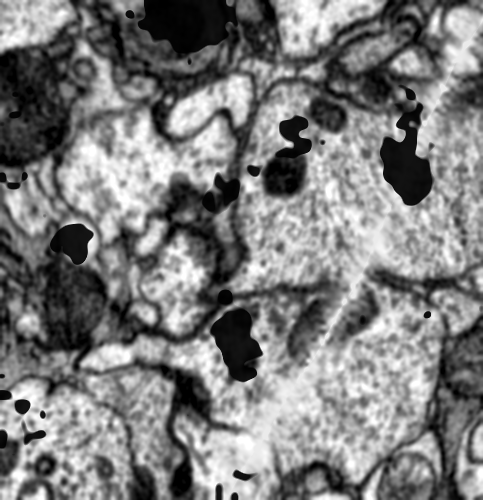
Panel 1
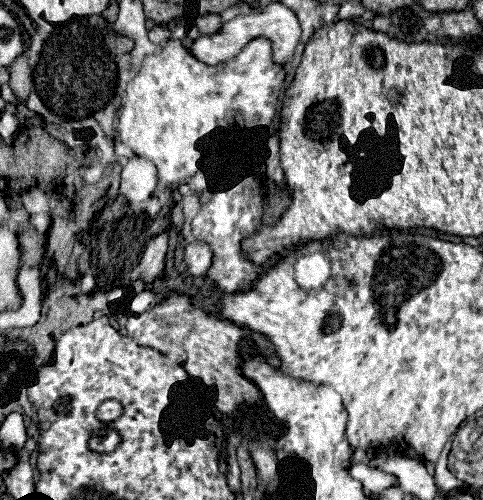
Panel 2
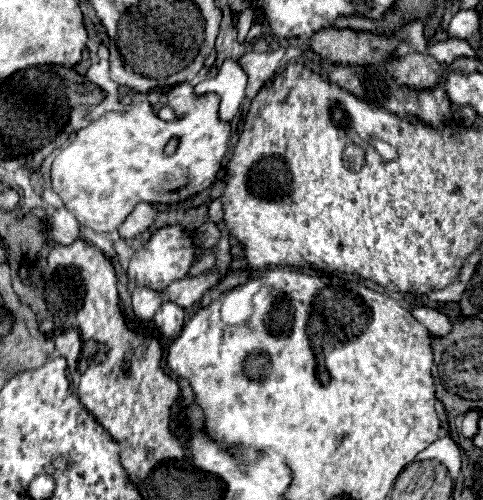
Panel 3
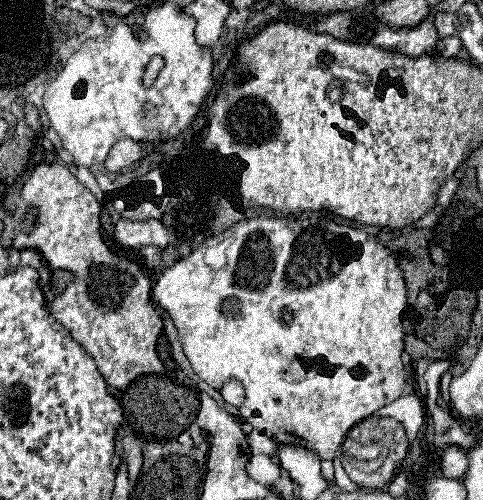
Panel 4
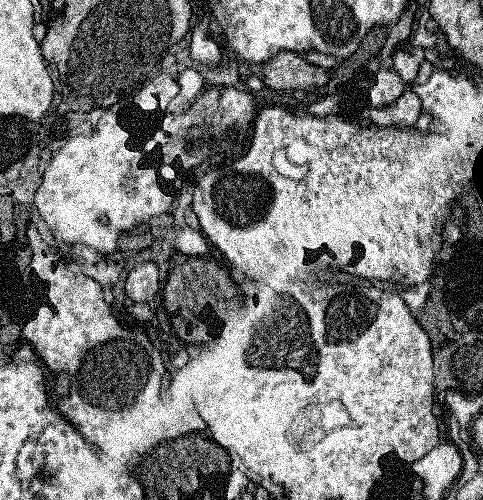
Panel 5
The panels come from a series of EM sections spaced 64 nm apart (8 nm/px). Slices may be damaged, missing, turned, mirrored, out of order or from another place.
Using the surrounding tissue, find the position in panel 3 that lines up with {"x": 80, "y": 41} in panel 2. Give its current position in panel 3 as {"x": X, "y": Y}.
{"x": 34, "y": 87}

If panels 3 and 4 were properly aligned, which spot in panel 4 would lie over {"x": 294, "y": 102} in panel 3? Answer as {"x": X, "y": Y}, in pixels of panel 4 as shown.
{"x": 277, "y": 48}

